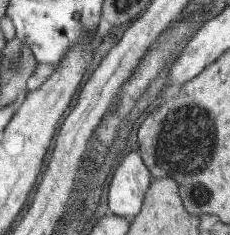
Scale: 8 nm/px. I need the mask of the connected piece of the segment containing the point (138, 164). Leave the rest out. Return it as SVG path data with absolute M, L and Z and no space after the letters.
M139 150L125 154L114 170L108 188L106 212L134 219L142 211L154 178Z

